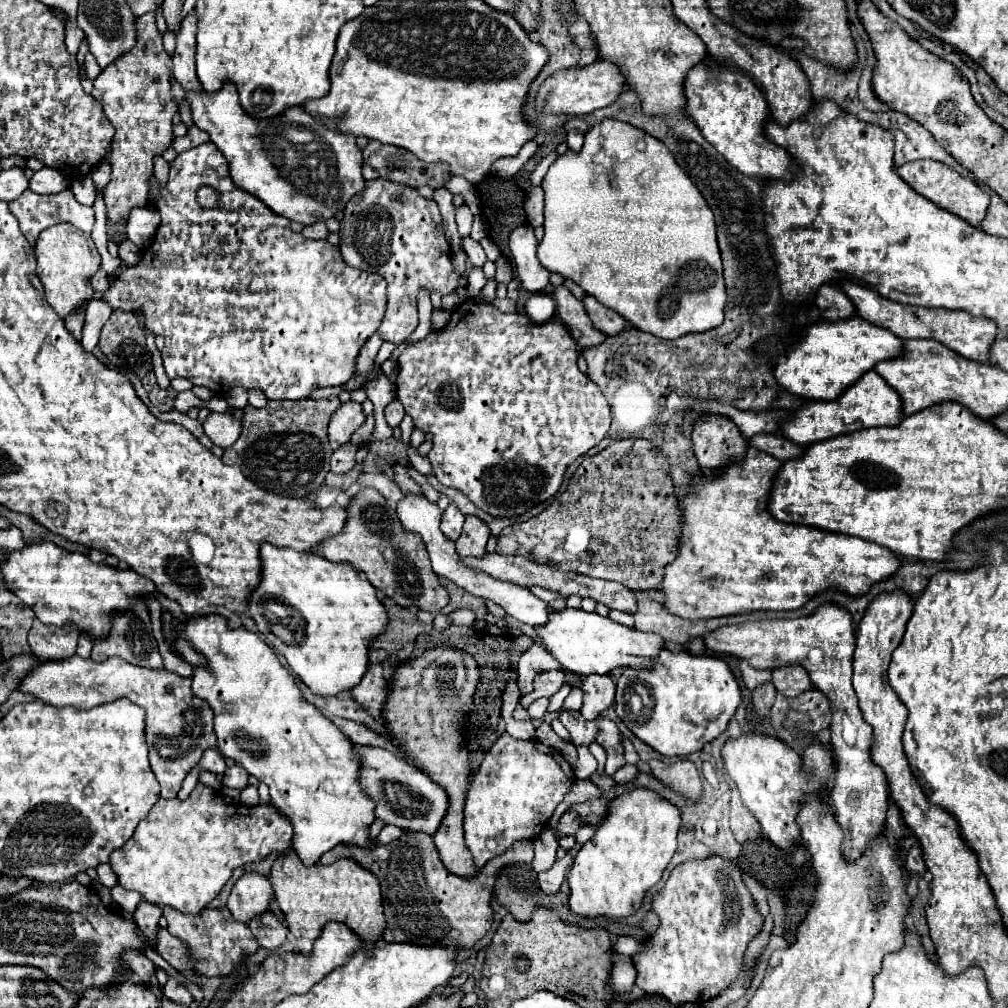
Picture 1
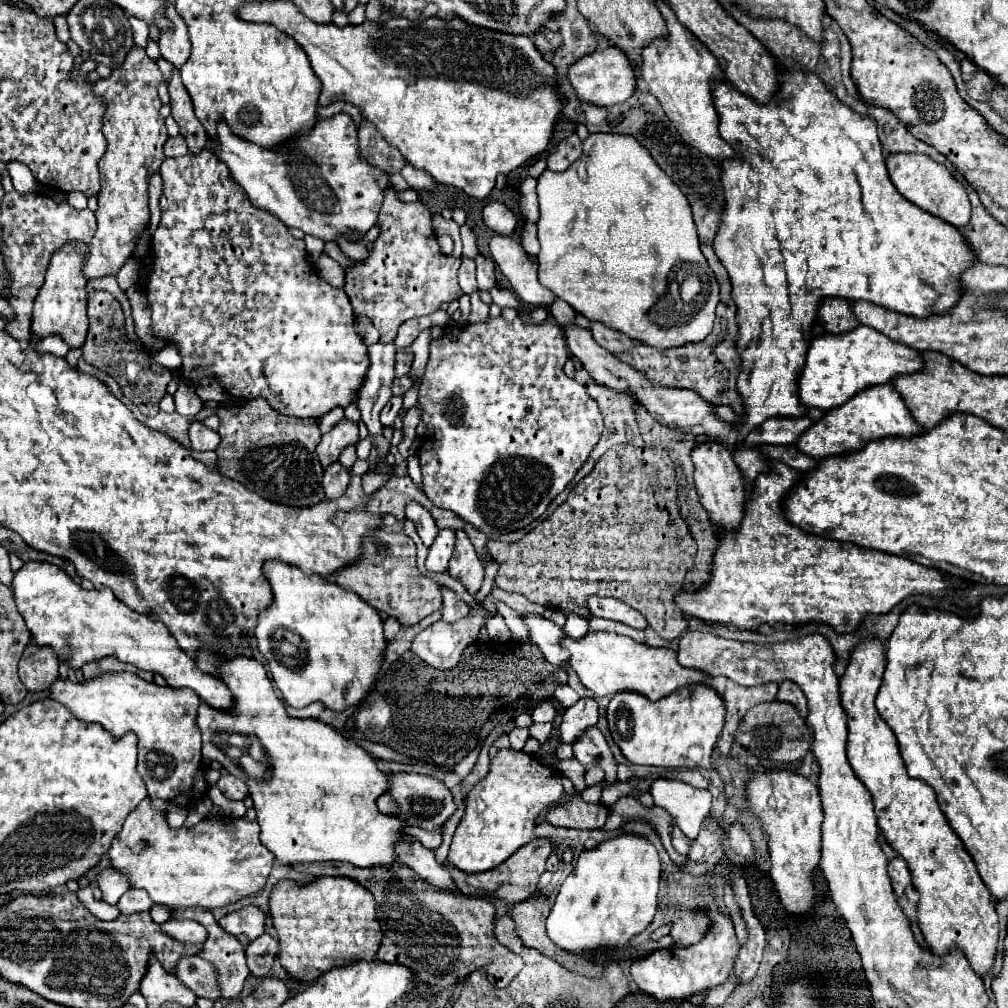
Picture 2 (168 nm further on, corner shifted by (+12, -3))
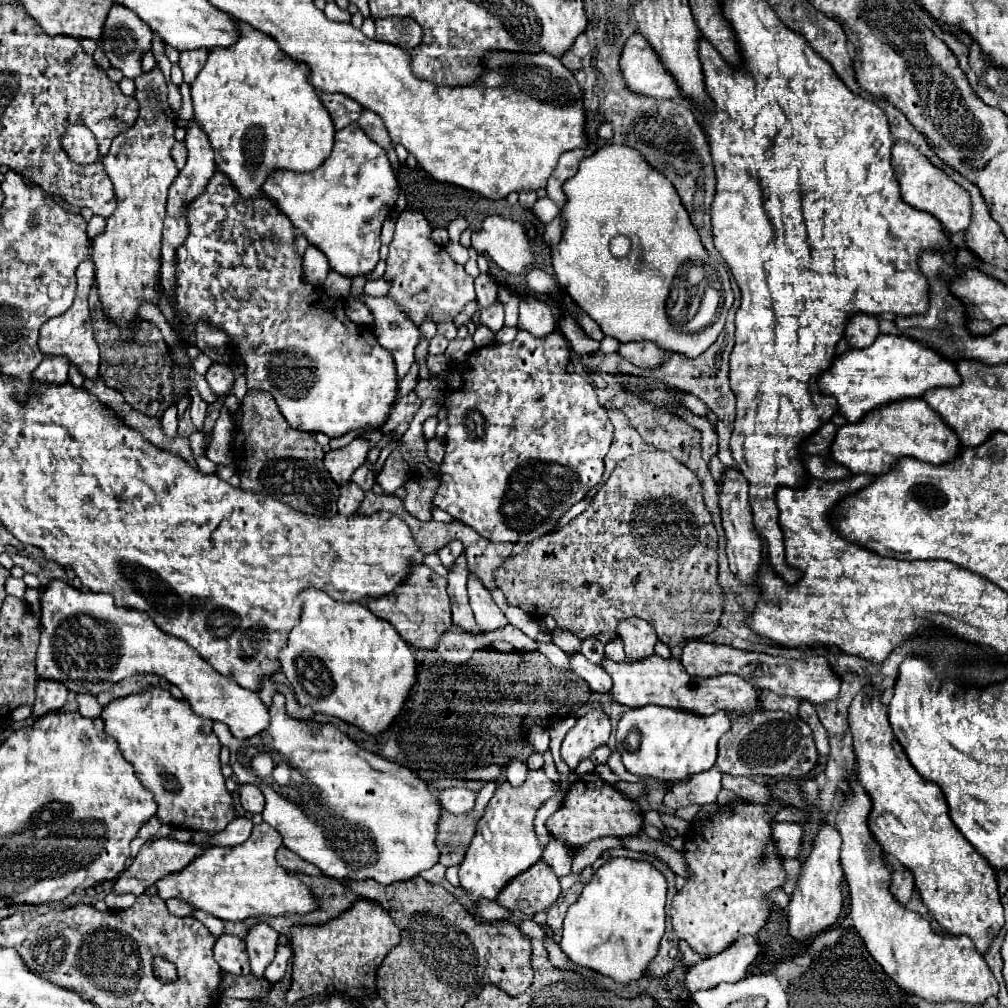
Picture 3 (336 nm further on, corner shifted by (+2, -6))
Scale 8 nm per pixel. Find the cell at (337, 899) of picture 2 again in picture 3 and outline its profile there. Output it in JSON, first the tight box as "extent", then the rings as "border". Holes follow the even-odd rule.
{"extent":[287,898,399,1004],"border":[[[359,898],[341,916],[317,926],[293,926],[293,984],[287,992],[289,1004],[313,994],[347,994],[355,1000],[371,998],[375,992],[375,974],[391,948],[399,944],[399,928],[379,902]]]}

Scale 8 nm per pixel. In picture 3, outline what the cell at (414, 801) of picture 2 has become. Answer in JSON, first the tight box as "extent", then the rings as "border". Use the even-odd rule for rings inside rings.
{"extent":[439,788,475,814],"border":[[[445,788],[439,792],[441,808],[451,814],[467,814],[475,804],[475,792],[467,788]]]}

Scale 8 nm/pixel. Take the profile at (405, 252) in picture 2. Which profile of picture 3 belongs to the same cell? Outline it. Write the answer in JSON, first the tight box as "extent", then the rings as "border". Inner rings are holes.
{"extent":[383,210,475,324],"border":[[[405,210],[397,218],[395,236],[389,244],[387,272],[383,278],[389,284],[387,296],[399,304],[405,316],[413,324],[421,324],[425,320],[433,320],[435,324],[453,322],[455,316],[475,300],[473,278],[465,272],[465,268],[449,258],[441,244],[431,238],[433,228],[425,220],[421,210]]]}

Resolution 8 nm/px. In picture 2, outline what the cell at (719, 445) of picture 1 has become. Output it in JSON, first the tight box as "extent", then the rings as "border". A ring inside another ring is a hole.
{"extent":[691,443,747,529],"border":[[[703,443],[691,451],[695,463],[695,489],[703,509],[709,513],[715,529],[735,529],[743,519],[743,501],[747,501],[747,489],[741,471],[737,469],[731,451],[721,443]]]}

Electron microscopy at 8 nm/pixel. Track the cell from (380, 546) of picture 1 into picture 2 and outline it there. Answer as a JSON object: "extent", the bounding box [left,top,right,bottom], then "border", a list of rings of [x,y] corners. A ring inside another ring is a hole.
{"extent":[333,529,441,625],"border":[[[377,529],[363,543],[363,559],[359,565],[343,569],[333,577],[339,587],[357,593],[365,603],[387,617],[395,617],[401,625],[415,625],[427,615],[441,609],[439,585],[425,575],[415,565],[415,543],[403,531]]]}

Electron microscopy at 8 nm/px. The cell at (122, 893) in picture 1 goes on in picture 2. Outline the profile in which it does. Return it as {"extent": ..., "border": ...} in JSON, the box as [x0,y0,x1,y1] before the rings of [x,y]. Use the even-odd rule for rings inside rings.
{"extent":[117,889,153,915],"border":[[[129,889],[117,903],[119,911],[123,915],[131,915],[131,913],[139,913],[139,911],[149,911],[153,905],[153,901],[149,903],[149,895],[143,889]]]}

